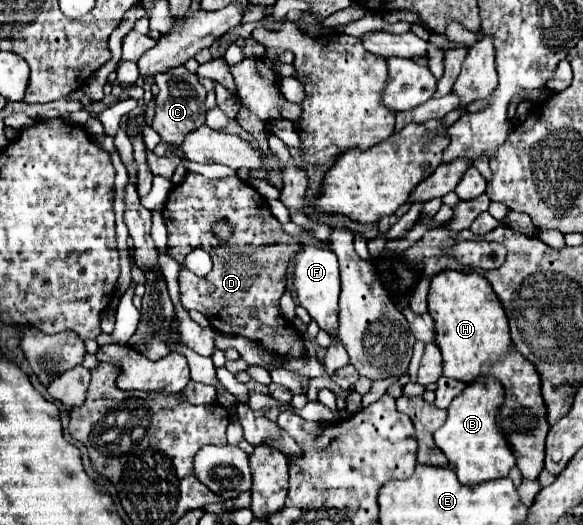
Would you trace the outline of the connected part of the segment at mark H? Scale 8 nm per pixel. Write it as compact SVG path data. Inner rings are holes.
M440 271L430 281L428 313L434 319L434 343L444 357L444 377L472 383L480 375L492 375L504 385L506 401L498 413L498 425L516 455L522 475L526 479L538 479L544 469L544 441L550 429L540 393L540 377L534 365L512 347L508 321L492 285L478 273ZM500 345L504 345L504 353Z

